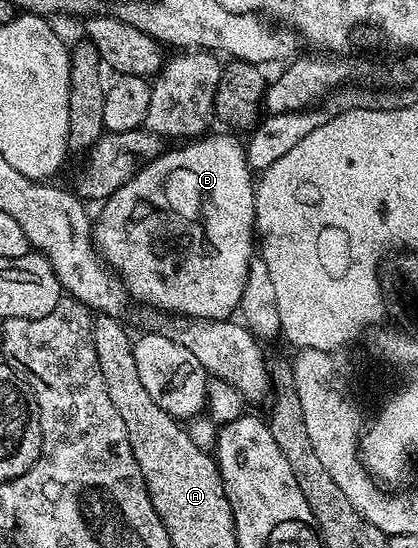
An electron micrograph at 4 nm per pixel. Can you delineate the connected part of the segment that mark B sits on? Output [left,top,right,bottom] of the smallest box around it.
[95,135,257,320]

